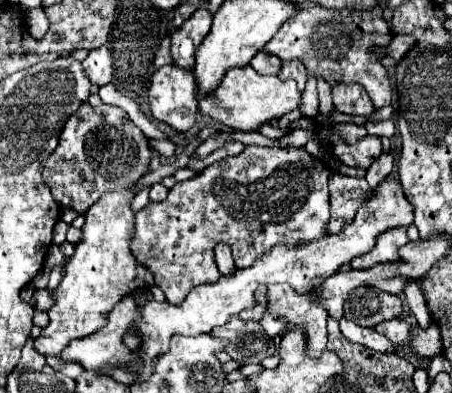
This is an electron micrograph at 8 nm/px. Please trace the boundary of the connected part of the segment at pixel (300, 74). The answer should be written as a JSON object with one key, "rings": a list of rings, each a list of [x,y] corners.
{"rings":[[[284,62],[284,64],[282,64],[280,78],[282,78],[282,80],[296,80],[296,84],[298,84],[298,92],[304,90],[306,80],[308,80],[308,76],[306,76],[306,68],[304,68],[300,62]]]}

